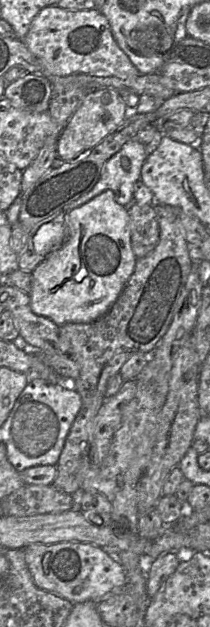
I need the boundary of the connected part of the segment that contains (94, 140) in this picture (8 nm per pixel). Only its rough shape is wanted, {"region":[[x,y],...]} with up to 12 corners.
{"region":[[118,91],[87,93],[58,138],[72,161],[112,133],[130,111]]}

